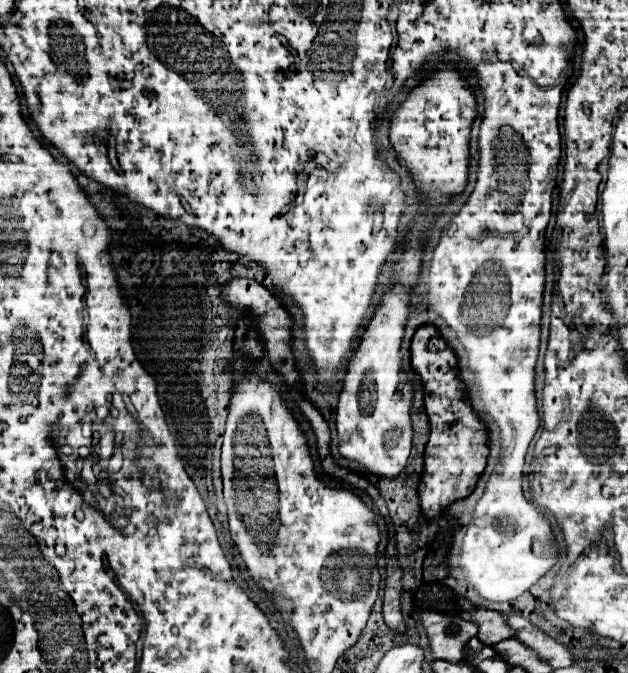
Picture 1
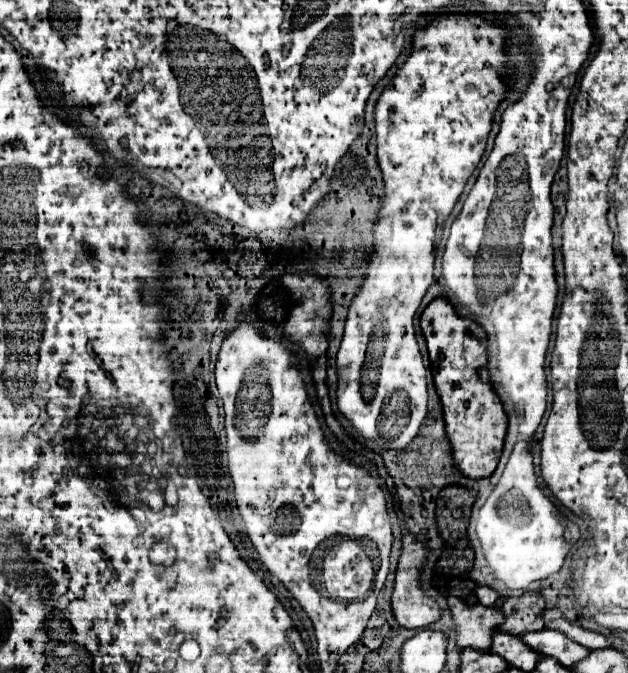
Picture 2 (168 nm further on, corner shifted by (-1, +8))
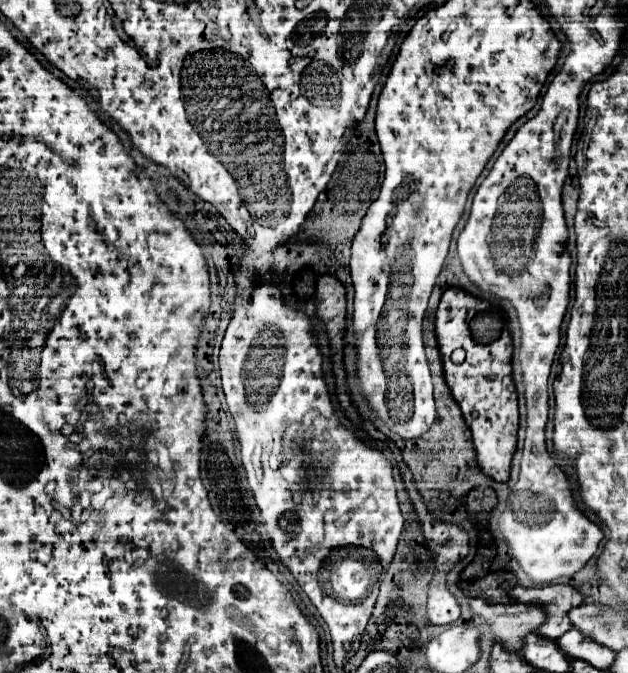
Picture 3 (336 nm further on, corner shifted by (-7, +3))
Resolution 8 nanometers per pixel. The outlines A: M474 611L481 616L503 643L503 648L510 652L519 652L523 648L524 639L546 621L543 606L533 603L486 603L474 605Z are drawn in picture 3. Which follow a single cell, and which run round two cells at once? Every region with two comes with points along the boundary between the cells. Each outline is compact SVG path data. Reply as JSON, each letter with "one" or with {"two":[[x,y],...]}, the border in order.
{"A":"one"}

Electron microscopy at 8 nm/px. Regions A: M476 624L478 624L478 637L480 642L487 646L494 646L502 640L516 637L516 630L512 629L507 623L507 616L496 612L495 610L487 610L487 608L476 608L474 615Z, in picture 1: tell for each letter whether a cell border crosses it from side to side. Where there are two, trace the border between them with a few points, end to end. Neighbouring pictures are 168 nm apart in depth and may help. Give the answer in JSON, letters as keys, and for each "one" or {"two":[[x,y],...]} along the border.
{"A":"one"}

